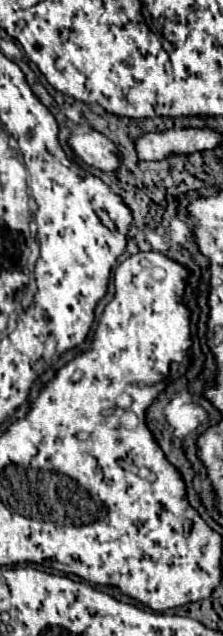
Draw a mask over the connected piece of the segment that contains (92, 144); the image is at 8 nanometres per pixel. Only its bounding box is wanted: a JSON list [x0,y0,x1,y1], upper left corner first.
[70,132,120,172]

